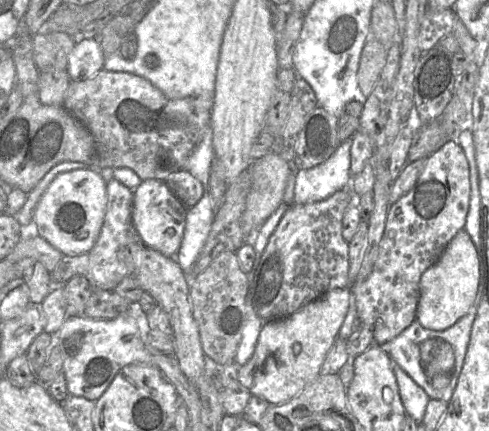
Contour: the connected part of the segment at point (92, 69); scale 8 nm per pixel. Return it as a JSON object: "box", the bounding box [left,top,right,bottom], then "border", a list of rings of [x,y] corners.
{"box":[67,36,104,81],"border":[[[96,36],[77,38],[69,55],[67,74],[70,81],[83,81],[92,78],[104,65],[104,55]]]}

